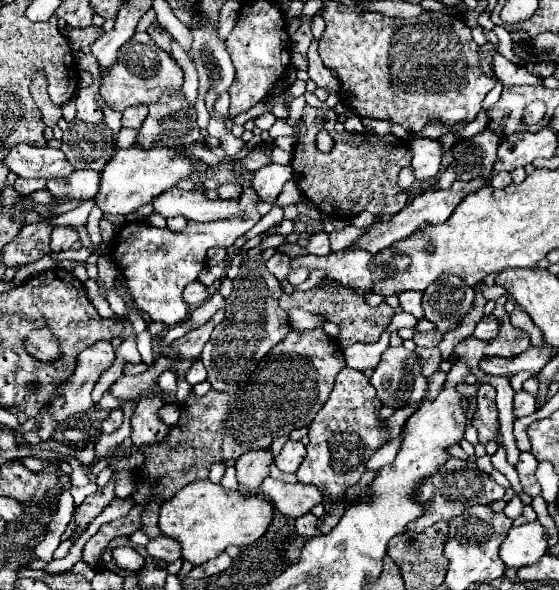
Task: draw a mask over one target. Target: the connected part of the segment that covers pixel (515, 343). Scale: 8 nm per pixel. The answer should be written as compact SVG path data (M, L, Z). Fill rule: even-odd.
M501 296L493 310L493 316L497 316L501 320L501 332L499 332L497 340L487 342L485 356L509 358L509 356L519 356L521 352L525 352L529 348L529 334L511 326L509 314L505 312L505 302L507 302L507 298Z

